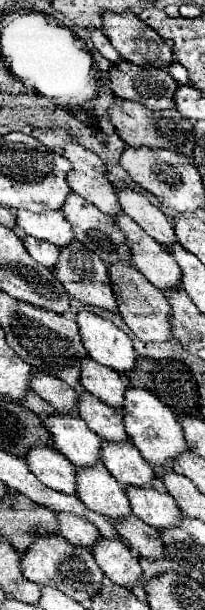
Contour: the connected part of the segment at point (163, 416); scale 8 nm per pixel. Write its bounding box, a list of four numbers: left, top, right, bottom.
[124,386,188,464]

